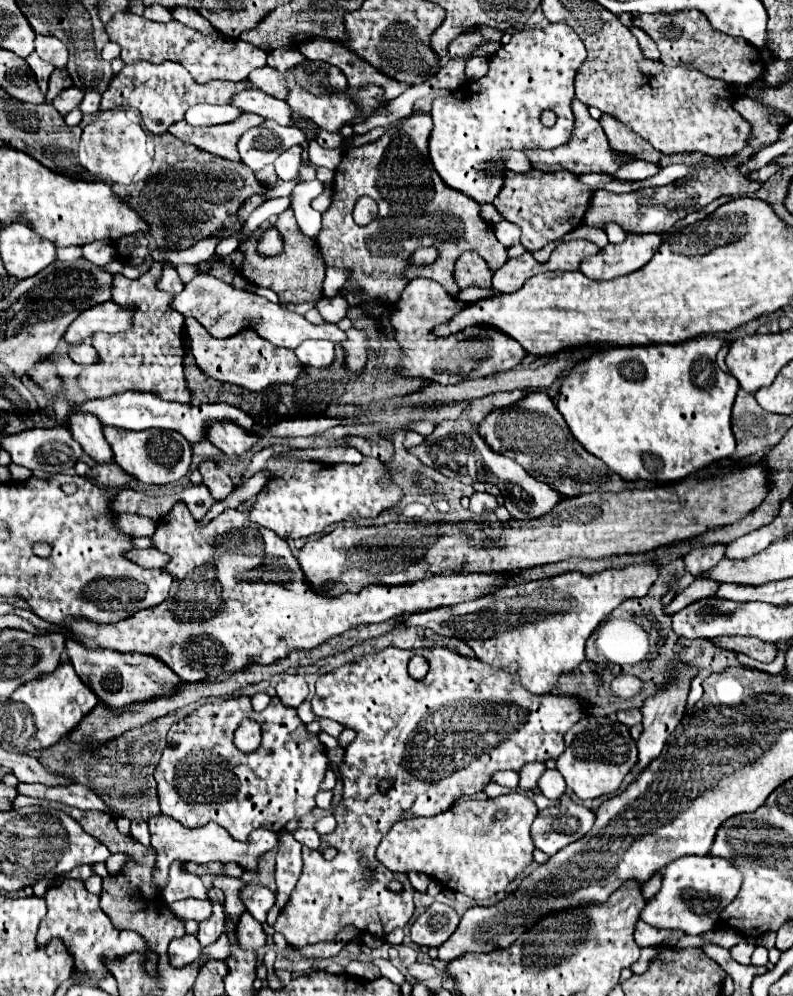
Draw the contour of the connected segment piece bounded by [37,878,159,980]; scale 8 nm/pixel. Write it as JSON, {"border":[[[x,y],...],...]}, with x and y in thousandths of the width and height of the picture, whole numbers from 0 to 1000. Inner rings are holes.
{"border":[[[84,882],[84,886],[79,886],[79,890],[67,890],[62,892],[59,900],[59,920],[54,922],[49,936],[47,936],[47,948],[49,950],[59,950],[64,944],[77,944],[84,952],[84,956],[92,960],[95,964],[95,978],[97,982],[107,982],[107,984],[127,984],[140,980],[135,966],[145,966],[165,956],[178,956],[183,960],[183,974],[190,982],[201,984],[201,976],[198,976],[198,966],[201,960],[188,954],[185,946],[180,940],[175,940],[173,936],[158,936],[158,934],[148,934],[140,924],[135,922],[135,918],[130,918],[127,910],[125,910],[125,900],[110,896],[110,892],[105,890],[102,884],[92,884]]]}

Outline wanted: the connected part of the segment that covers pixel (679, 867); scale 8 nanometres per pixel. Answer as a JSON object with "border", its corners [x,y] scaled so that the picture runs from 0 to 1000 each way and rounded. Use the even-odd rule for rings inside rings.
{"border":[[[879,859],[856,861],[839,871],[834,894],[816,906],[808,916],[808,924],[826,932],[859,932],[866,938],[884,938],[899,934],[907,924],[907,916],[927,902],[929,886],[934,890],[934,878],[912,861]]]}

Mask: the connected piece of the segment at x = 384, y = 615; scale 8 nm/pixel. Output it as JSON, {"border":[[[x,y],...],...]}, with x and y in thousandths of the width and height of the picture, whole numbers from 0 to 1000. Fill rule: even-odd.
{"border":[[[221,506],[216,510],[216,514],[198,526],[198,532],[195,536],[190,538],[190,544],[193,544],[193,550],[198,550],[201,554],[208,554],[213,556],[213,564],[208,566],[208,570],[221,582],[218,582],[218,588],[216,588],[216,596],[211,600],[211,604],[195,608],[195,612],[178,612],[175,616],[168,616],[165,620],[160,620],[160,624],[148,624],[148,627],[140,627],[140,629],[120,629],[117,624],[79,624],[77,629],[87,631],[95,641],[110,649],[130,649],[130,651],[142,651],[142,653],[150,653],[150,655],[180,655],[180,657],[195,657],[198,661],[206,661],[206,665],[211,665],[211,669],[216,669],[216,673],[221,673],[221,677],[226,677],[226,681],[231,681],[233,685],[256,685],[261,681],[271,681],[276,677],[299,677],[299,675],[306,675],[319,667],[344,667],[354,661],[362,661],[369,653],[395,653],[400,649],[405,649],[407,645],[412,645],[415,641],[420,639],[427,639],[443,631],[450,631],[450,629],[463,629],[463,627],[478,627],[478,624],[485,624],[491,620],[506,620],[511,616],[523,616],[523,614],[533,614],[533,612],[544,612],[544,610],[554,610],[554,608],[571,608],[576,604],[589,604],[589,602],[599,602],[599,600],[609,600],[614,598],[622,590],[632,590],[632,588],[639,588],[644,584],[644,576],[569,576],[569,578],[541,578],[541,580],[533,580],[528,584],[521,584],[521,586],[506,586],[506,588],[478,588],[478,586],[468,586],[468,588],[460,588],[458,592],[453,594],[435,594],[430,598],[405,598],[400,596],[392,586],[385,582],[385,576],[375,564],[375,560],[369,558],[364,546],[354,540],[349,540],[347,534],[337,532],[337,530],[329,530],[324,528],[322,524],[314,522],[311,516],[306,516],[304,512],[284,512],[281,516],[276,516],[274,520],[269,520],[261,528],[248,528],[243,518],[238,516],[236,508],[231,506]],[[261,566],[269,566],[271,568],[271,576],[269,578],[251,578],[248,572],[261,568]]]}

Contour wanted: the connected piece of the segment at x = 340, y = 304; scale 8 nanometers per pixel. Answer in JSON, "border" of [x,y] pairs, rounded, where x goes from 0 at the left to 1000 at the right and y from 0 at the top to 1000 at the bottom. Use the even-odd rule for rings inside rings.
{"border":[[[427,295],[422,299],[407,299],[405,303],[397,305],[397,309],[402,311],[402,315],[407,317],[410,323],[420,323],[425,325],[430,319],[435,319],[438,315],[438,303],[433,303],[433,299],[427,299]]]}

